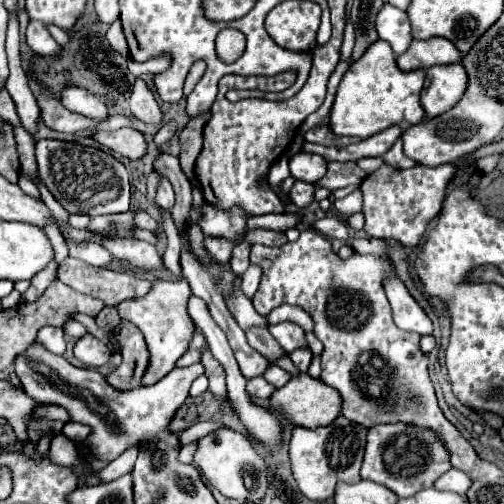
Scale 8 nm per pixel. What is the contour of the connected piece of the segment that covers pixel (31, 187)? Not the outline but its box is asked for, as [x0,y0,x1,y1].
[17,173,41,200]

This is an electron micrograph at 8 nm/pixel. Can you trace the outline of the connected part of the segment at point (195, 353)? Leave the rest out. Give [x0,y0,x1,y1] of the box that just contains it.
[177,349,203,367]

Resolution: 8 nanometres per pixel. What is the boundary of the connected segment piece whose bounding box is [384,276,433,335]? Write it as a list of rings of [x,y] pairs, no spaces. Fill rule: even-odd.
[[[388,277],[384,280],[384,289],[392,308],[395,325],[403,331],[415,331],[419,335],[431,335],[433,323],[425,315],[425,311],[411,296],[406,286],[397,277]]]

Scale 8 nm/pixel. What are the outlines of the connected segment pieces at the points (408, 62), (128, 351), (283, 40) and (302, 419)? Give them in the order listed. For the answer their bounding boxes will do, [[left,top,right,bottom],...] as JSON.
[[397,37,461,71],[107,321,149,391],[265,1,321,51],[271,375,343,427]]

